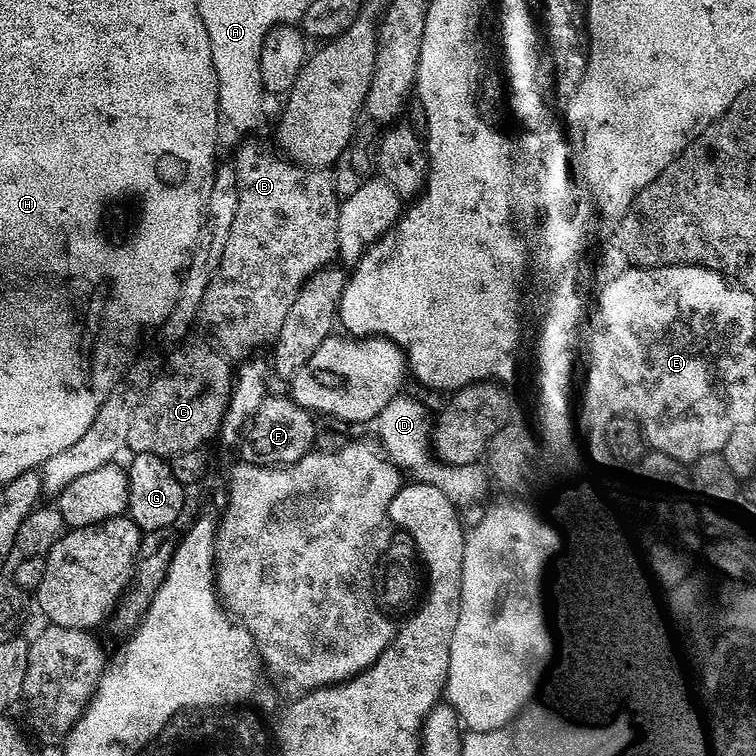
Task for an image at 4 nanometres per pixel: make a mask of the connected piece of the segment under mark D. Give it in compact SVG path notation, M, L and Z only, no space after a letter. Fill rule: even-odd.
M397 394L383 407L372 421L381 442L383 451L397 467L410 470L417 483L438 487L443 496L457 508L463 523L467 527L476 525L482 518L484 506L482 500L486 494L490 477L481 463L446 464L436 459L432 453L431 435L434 431L432 414L416 398Z

